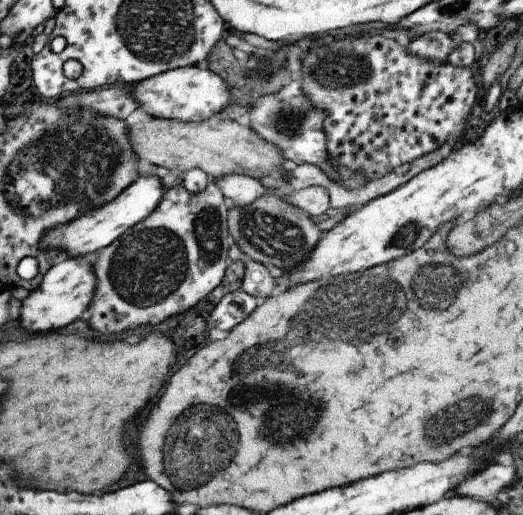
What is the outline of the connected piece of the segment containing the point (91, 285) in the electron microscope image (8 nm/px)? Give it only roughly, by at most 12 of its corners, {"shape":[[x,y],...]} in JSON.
{"shape":[[65,258],[21,301],[33,334],[84,319],[95,295],[92,264]]}

